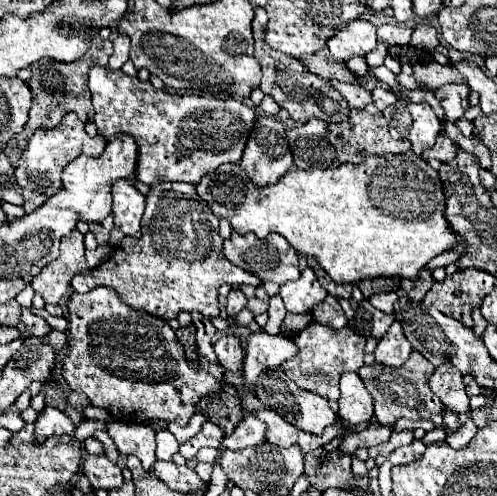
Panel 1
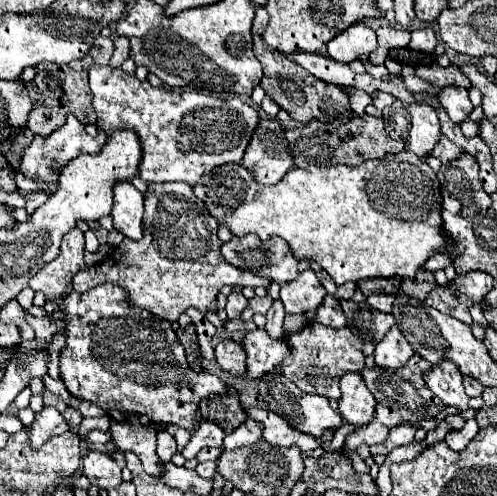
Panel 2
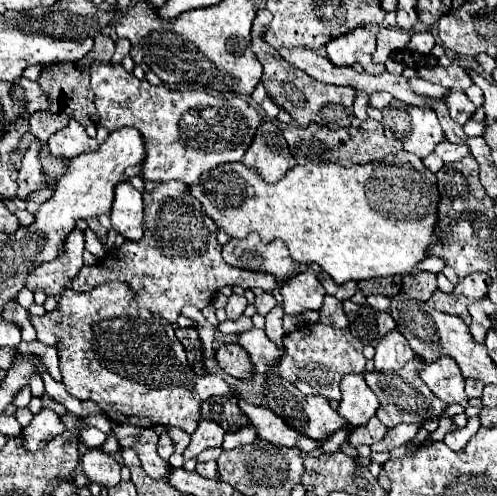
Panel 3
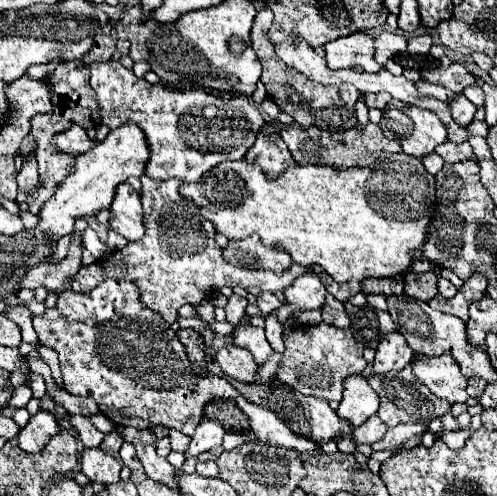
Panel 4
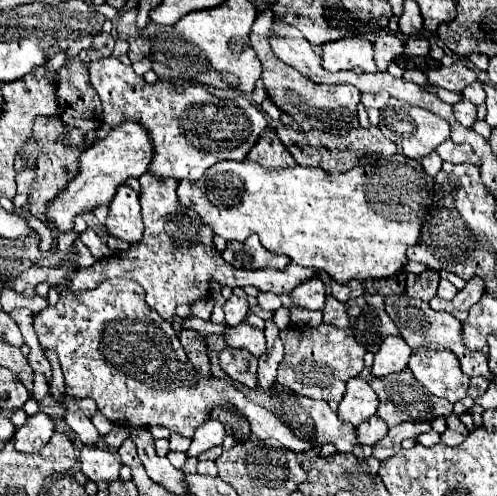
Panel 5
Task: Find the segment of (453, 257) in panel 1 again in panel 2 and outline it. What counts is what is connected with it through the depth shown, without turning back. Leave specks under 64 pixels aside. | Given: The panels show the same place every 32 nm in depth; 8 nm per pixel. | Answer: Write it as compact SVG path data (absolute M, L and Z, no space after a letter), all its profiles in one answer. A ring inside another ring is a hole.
M438 253L430 257L422 266L422 268L431 272L436 272L437 270L444 270L449 264L450 259L448 256Z

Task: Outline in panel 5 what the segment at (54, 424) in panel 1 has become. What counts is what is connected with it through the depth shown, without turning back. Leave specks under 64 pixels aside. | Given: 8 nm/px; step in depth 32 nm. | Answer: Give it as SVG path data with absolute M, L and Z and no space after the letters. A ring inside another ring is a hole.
M38 412L26 420L22 428L18 428L12 436L12 444L18 452L38 452L42 446L48 444L50 436L54 434L54 424L52 420Z

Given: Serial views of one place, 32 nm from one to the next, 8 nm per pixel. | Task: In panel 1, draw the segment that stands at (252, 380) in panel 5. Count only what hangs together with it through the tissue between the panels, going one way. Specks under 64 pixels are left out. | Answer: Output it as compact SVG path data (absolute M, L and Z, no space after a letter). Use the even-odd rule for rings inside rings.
M232 334L222 336L216 344L214 344L214 352L218 356L218 362L232 372L242 372L244 366L244 350L240 346L240 340Z

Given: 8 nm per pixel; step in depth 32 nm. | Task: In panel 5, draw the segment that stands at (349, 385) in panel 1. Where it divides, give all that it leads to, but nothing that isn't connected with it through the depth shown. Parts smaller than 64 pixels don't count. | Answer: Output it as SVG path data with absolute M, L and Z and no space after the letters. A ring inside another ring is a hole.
M350 378L346 384L346 394L338 406L338 418L360 426L364 420L374 416L378 410L378 396L372 386L362 378Z

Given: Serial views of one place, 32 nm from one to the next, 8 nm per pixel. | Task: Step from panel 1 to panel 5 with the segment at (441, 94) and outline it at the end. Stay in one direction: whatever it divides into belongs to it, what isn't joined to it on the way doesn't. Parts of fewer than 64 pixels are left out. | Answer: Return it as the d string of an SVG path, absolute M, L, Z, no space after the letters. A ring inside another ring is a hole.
M462 100L454 106L454 116L456 116L456 120L460 120L462 126L472 128L476 122L476 106L468 100Z

